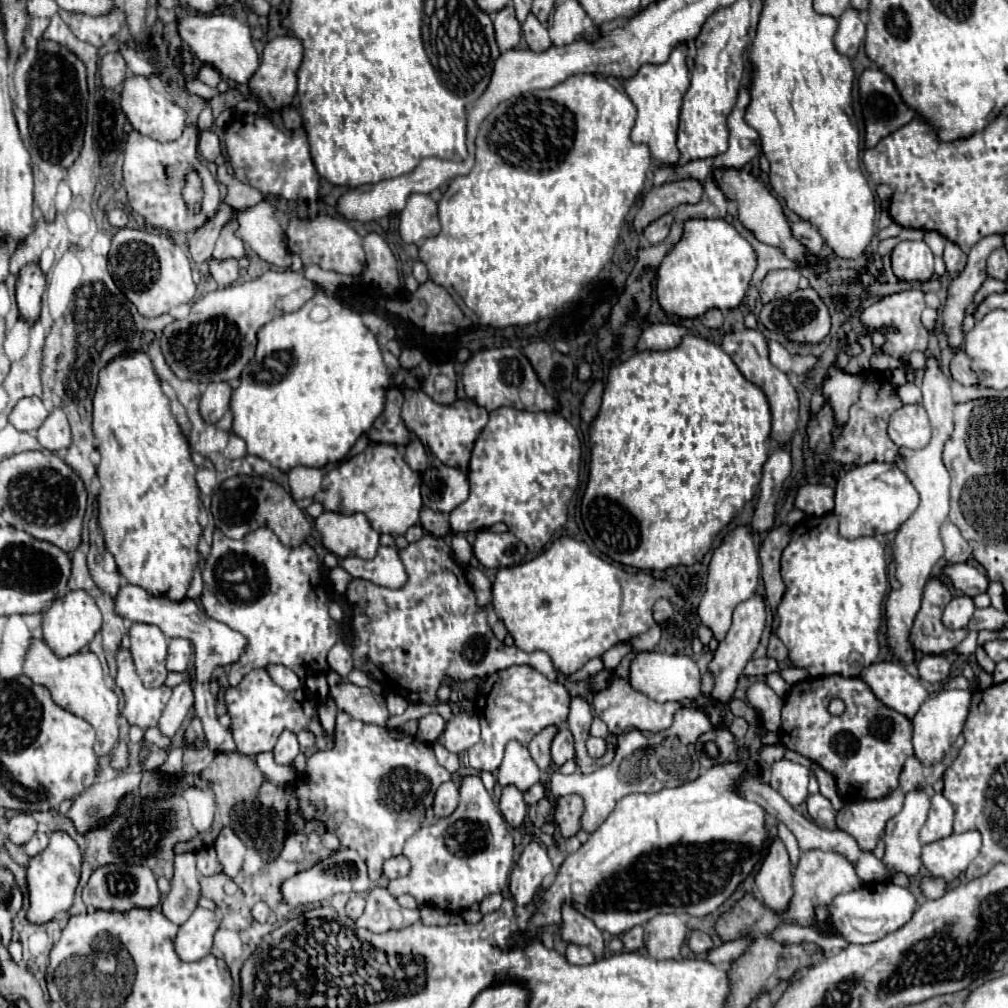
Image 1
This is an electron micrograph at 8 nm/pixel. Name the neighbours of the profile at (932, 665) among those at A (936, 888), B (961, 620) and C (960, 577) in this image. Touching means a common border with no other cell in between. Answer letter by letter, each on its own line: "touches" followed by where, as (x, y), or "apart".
A: apart
B: apart
C: apart

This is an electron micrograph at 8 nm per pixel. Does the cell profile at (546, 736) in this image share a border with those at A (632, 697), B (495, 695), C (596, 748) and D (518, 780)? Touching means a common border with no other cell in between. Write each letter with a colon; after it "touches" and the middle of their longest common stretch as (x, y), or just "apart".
A: apart
B: touches (541, 730)
C: apart
D: touches (534, 760)

